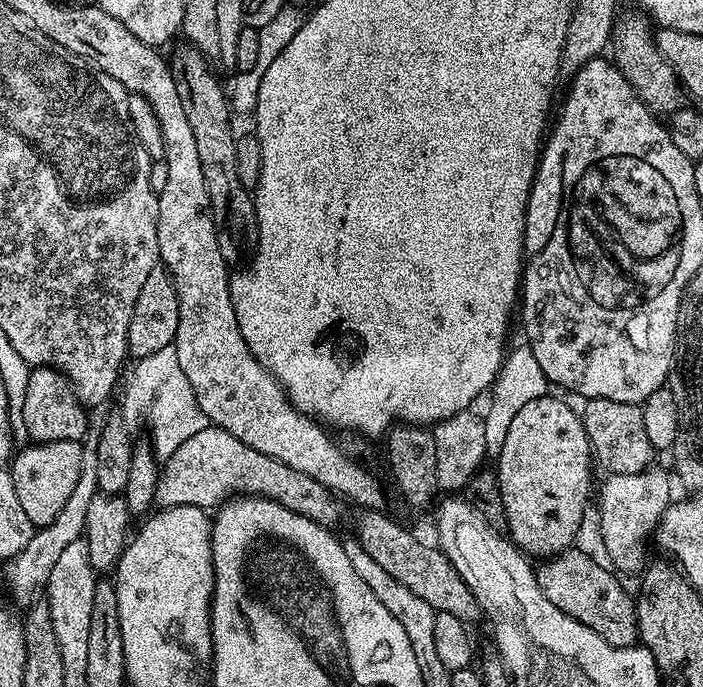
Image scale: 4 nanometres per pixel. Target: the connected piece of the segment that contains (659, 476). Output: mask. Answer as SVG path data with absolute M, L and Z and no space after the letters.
M649 466L638 474L609 475L607 479L608 481L601 488L599 485L598 488L598 496L600 492L600 540L604 543L605 554L608 555L607 563L617 573L636 571L639 573L646 564L646 561L644 562L644 547L650 544L650 537L655 533L656 527L660 525L664 511L668 509L669 504L673 503L673 481L670 479L669 473L662 471L659 466Z

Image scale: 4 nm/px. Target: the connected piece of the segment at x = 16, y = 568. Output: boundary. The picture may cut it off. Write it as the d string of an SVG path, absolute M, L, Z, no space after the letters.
M85 439L82 447L84 450L84 465L82 466L82 474L78 474L78 486L74 486L74 491L70 493L66 506L62 506L58 518L54 518L54 522L50 522L45 528L36 528L33 538L27 543L26 548L16 557L3 561L4 580L8 583L9 590L12 591L13 597L11 596L11 599L17 605L27 605L33 597L45 591L50 578L50 570L54 570L54 562L58 562L62 550L66 550L66 546L70 546L70 542L83 537L84 527L86 526L86 513L90 501L96 496L98 489L95 468L95 439Z

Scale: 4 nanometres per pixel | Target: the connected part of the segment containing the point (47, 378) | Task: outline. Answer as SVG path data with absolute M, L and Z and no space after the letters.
M36 366L28 372L26 402L22 405L19 423L29 436L27 439L34 444L63 440L83 441L90 432L89 413L74 394L72 384L59 370L47 366Z

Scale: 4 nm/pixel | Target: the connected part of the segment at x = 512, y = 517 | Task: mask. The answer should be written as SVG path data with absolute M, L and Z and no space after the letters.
M549 394L542 398L534 398L534 402L526 402L526 406L522 406L522 410L518 410L518 415L514 418L514 422L510 422L510 430L506 430L504 441L502 442L502 450L499 456L495 457L494 464L496 464L494 465L494 471L502 490L502 503L506 505L506 522L508 523L506 532L512 543L521 552L532 558L537 558L536 556L540 556L539 558L551 558L559 554L559 552L567 552L569 548L573 547L577 543L576 535L579 534L580 527L584 524L584 511L588 508L588 495L591 492L593 495L594 492L591 472L592 464L594 468L594 453L592 444L589 442L588 435L584 429L584 421L581 413L577 409L575 412L566 401L559 400L555 394Z

